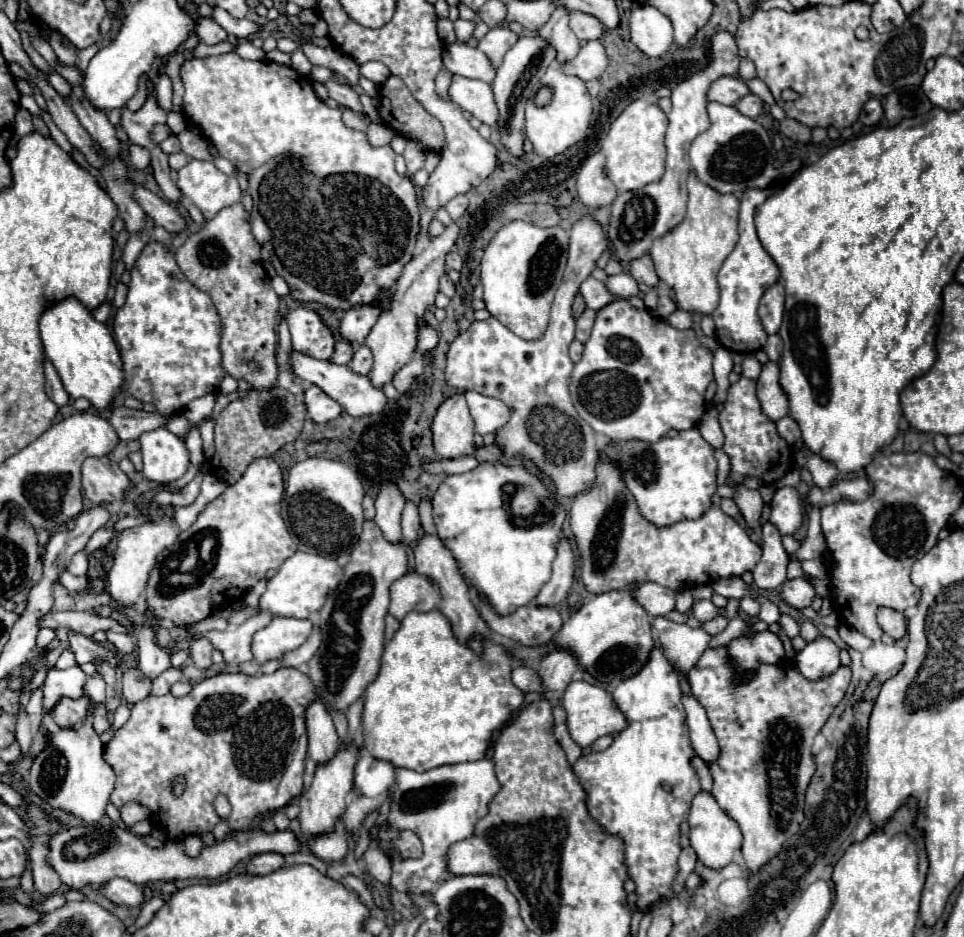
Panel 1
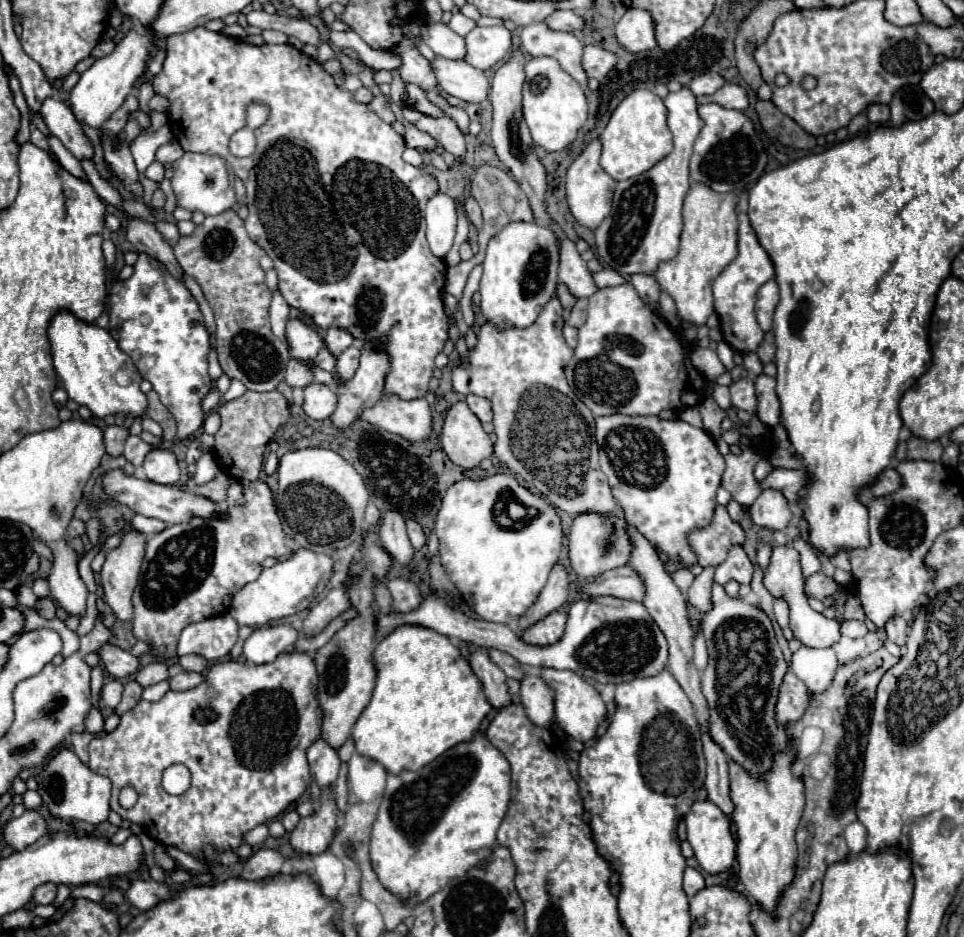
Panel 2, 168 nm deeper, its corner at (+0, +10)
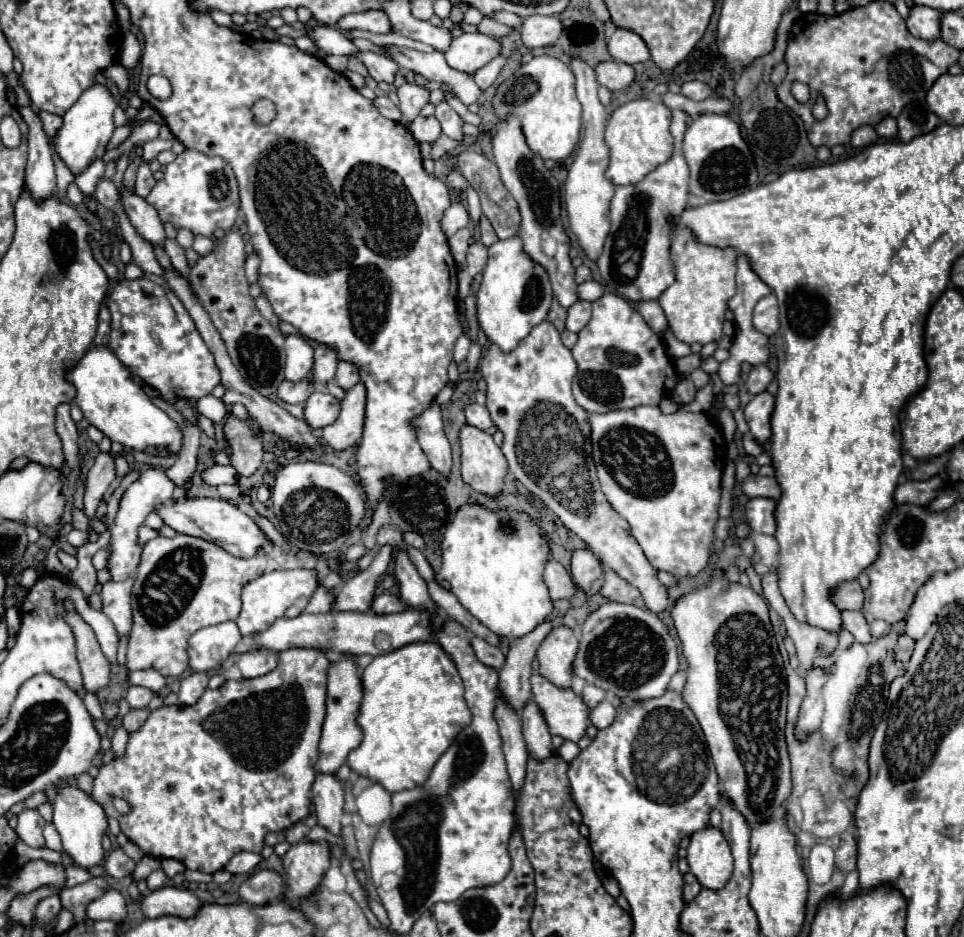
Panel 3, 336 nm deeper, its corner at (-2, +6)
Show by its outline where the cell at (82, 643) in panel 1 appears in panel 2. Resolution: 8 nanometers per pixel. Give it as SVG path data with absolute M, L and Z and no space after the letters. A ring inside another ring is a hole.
M110 642L106 644L106 648L100 648L100 658L102 658L106 670L118 680L138 672L138 668L140 668L140 660L136 656L132 656L130 652L126 652Z

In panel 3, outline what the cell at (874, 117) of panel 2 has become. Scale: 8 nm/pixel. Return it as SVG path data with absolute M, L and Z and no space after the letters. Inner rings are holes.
M884 118L880 124L876 124L876 132L882 136L882 138L896 138L898 134L898 128L896 128L896 120L894 118Z

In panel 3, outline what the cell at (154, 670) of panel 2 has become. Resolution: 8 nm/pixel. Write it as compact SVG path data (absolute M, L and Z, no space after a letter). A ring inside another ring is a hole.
M130 686L128 694L126 694L126 700L130 704L130 708L146 708L150 698L152 698L152 690L148 688L140 688L140 686Z

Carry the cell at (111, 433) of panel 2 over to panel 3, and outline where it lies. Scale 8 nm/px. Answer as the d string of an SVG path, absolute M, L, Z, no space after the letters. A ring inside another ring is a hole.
M100 452L94 460L94 466L88 472L86 480L86 496L84 496L84 514L92 520L90 526L96 532L102 532L106 526L94 518L96 506L102 500L102 494L108 490L110 482L116 478L116 466L114 466L114 454Z

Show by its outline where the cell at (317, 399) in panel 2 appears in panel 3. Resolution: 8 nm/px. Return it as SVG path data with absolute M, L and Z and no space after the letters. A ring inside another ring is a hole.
M314 392L306 400L306 422L312 428L324 428L332 424L340 414L340 402L328 392Z

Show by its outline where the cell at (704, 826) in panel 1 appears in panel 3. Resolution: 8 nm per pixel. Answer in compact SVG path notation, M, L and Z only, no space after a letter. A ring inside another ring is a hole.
M708 826L690 836L688 866L704 888L720 890L732 874L732 852L720 828Z

